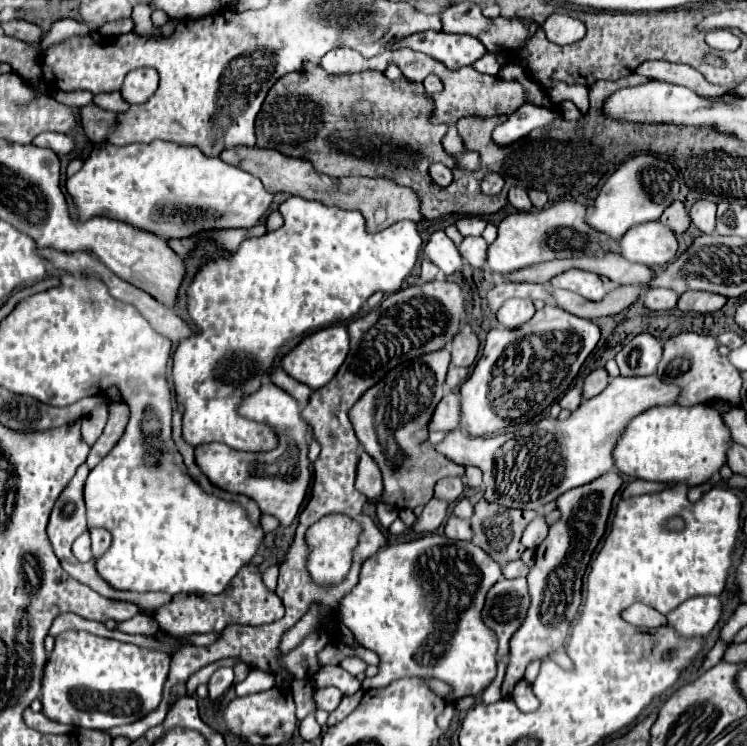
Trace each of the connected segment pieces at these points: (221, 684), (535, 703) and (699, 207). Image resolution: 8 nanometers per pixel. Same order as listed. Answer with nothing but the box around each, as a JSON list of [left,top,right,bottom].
[[208,666,234,700],[512,679,540,713],[690,200,716,234]]

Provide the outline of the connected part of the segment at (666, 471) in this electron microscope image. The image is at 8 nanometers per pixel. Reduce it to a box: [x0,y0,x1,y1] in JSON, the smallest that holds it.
[614,406,730,486]

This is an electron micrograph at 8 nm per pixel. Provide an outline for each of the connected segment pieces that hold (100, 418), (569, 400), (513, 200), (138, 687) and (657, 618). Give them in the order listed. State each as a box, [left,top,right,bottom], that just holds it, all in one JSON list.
[[82,404,108,446],[560,388,582,410],[508,188,534,212],[42,632,170,730],[624,602,666,628]]

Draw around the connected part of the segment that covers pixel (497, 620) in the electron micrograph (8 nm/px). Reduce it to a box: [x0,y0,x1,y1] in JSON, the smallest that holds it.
[482,578,530,654]

